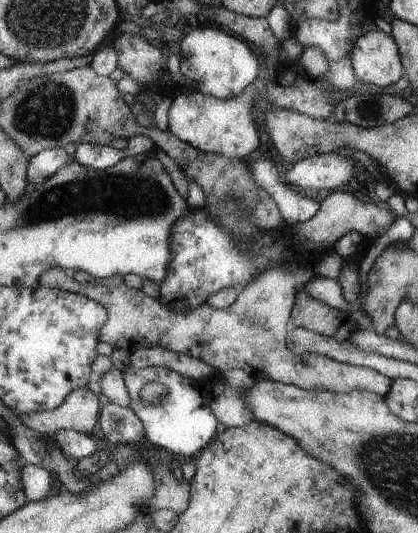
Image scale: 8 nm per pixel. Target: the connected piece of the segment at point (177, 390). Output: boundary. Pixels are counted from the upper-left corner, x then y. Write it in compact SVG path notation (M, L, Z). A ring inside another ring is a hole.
M160 365L143 369L128 367L123 374L125 386L131 396L130 408L143 422L145 437L151 444L171 454L194 458L216 439L219 422L211 409L212 384L190 380L187 376ZM149 382L163 384L168 393L160 402L145 405L140 392Z

